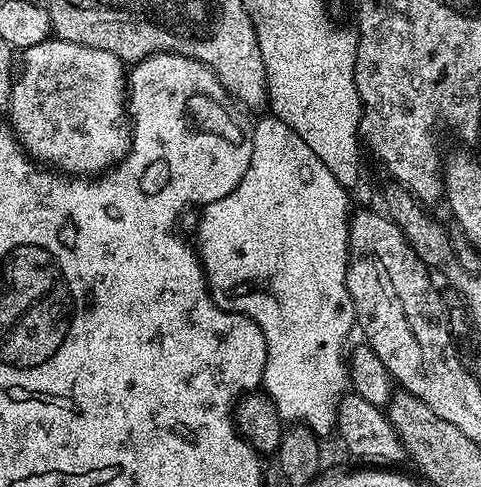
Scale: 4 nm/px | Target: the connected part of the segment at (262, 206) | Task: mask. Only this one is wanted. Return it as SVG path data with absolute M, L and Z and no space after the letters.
M266 116L257 122L257 127L251 133L251 164L239 180L239 184L227 196L219 200L211 201L200 211L199 228L197 230L196 249L199 251L201 266L205 270L205 280L209 288L209 295L215 300L215 304L224 310L230 310L236 314L242 314L250 318L263 332L267 343L267 364L263 379L263 390L277 409L280 421L285 424L301 422L318 436L332 435L337 424L337 405L345 397L350 389L349 368L347 365L347 345L345 341L349 333L355 330L355 315L353 313L353 301L347 292L347 264L349 263L349 210L350 191L343 184L335 180L327 165L319 160L315 153L303 142L298 132L295 132L283 120Z

